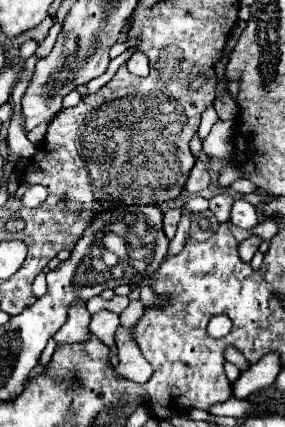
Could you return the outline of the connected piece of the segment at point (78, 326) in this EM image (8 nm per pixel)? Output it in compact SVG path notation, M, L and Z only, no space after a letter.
M85 301L73 303L71 309L69 309L67 323L53 337L55 343L61 347L65 343L71 345L71 343L77 343L77 341L89 341L89 321L91 321L91 313L87 311Z

